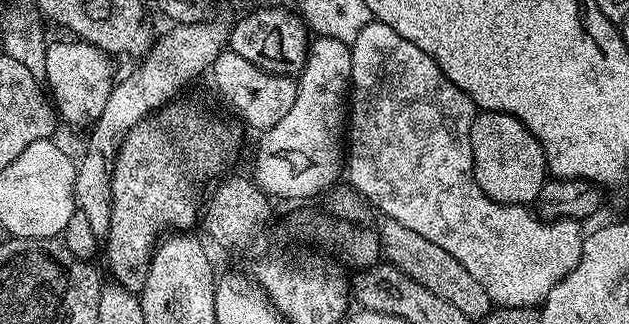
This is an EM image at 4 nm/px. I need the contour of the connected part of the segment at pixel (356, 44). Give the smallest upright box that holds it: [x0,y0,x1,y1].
[346,19,586,307]

